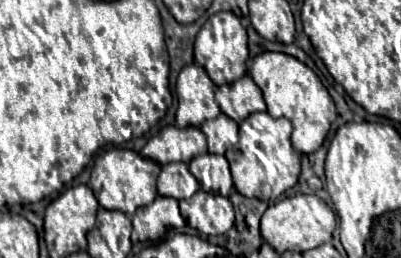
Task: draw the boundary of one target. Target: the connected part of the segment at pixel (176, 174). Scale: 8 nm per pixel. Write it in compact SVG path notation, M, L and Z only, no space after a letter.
M173 162L165 164L161 168L161 174L157 178L157 192L161 196L171 196L171 198L191 198L199 190L199 182L195 176L191 176L187 164L183 162Z

